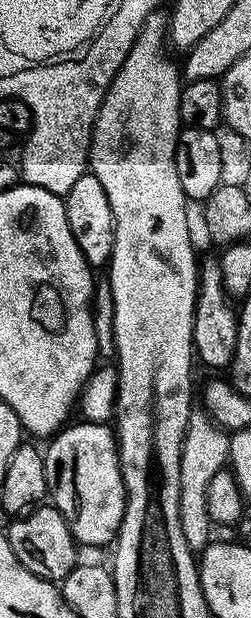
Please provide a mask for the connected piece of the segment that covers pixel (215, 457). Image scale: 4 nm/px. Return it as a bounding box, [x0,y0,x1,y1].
[179,410,228,550]

